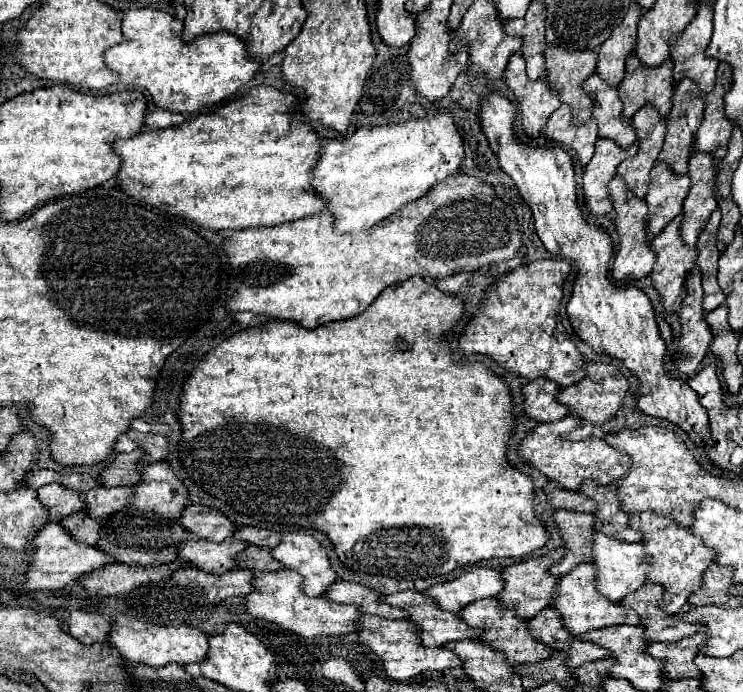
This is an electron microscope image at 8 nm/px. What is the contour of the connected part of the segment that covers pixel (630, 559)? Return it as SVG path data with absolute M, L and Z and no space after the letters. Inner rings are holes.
M596 532L592 542L592 564L596 566L596 590L604 598L612 602L620 602L624 596L638 590L642 584L648 582L648 560L646 560L646 548L640 542L618 542L614 538L608 538L606 534Z

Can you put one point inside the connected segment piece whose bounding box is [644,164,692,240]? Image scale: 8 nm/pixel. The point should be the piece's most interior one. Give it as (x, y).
(666, 192)

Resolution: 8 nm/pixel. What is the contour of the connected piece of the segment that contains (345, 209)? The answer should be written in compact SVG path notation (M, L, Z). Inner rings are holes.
M434 114L432 118L398 122L392 126L364 126L352 138L336 138L322 146L320 158L312 168L312 190L326 200L326 212L332 214L338 234L362 232L404 208L408 202L424 196L436 182L458 172L464 158L464 142L456 132L450 114Z

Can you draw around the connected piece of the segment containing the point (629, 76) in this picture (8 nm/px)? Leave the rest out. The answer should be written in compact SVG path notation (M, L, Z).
M634 54L626 58L626 74L618 84L618 94L624 104L622 118L630 120L636 110L650 104L660 112L660 118L670 114L672 106L672 62L666 60L658 68L646 68L636 60Z

